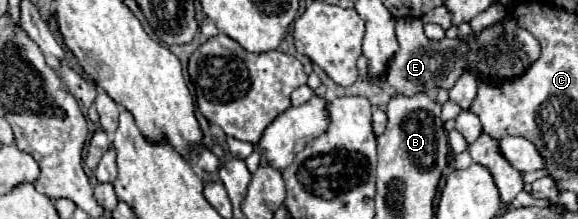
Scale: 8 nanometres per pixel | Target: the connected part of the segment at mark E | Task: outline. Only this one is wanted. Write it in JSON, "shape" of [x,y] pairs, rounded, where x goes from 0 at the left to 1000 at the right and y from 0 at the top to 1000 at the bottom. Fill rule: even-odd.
{"shape":[[[692,82],[685,100],[685,174],[692,228],[671,283],[671,347],[664,347],[654,393],[692,438],[716,438],[727,420],[751,429],[754,402],[782,411],[799,338],[820,338],[827,374],[889,365],[934,265],[934,192],[910,128],[896,128],[889,82],[841,119],[827,164],[813,164],[810,183],[792,164],[740,183],[727,82]]]}

